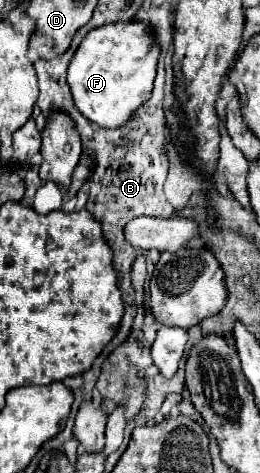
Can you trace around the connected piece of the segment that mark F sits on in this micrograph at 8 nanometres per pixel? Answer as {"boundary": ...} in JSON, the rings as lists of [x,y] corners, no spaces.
{"boundary":[[[116,23],[106,27],[92,29],[76,49],[70,67],[68,67],[68,85],[74,97],[76,109],[94,125],[102,129],[118,129],[124,127],[132,115],[146,103],[152,95],[152,83],[156,77],[156,61],[158,61],[158,45],[150,39],[150,31],[146,27],[138,27],[138,23]]]}

